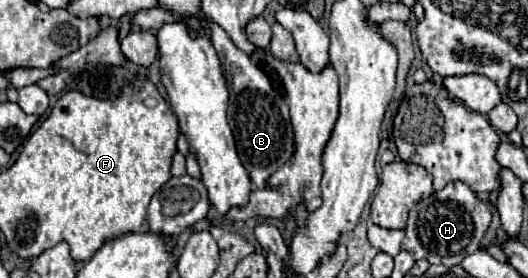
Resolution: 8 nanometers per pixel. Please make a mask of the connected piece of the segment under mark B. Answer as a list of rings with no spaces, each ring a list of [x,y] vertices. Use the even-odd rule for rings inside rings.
[[[209,21],[209,35],[213,41],[213,47],[219,53],[223,75],[227,79],[229,87],[229,109],[227,109],[227,119],[235,135],[237,143],[237,153],[247,169],[253,187],[263,189],[267,187],[267,177],[275,173],[281,165],[291,161],[293,151],[295,151],[295,141],[293,141],[293,129],[291,129],[291,117],[289,117],[289,107],[285,99],[275,93],[271,87],[269,77],[251,61],[249,55],[245,55],[241,49],[233,45],[229,35],[225,33],[223,27],[215,25],[215,21]]]

